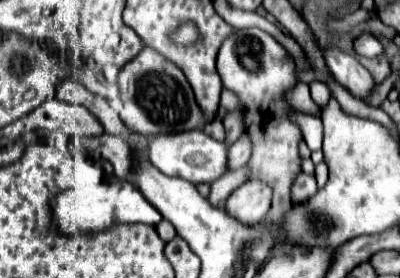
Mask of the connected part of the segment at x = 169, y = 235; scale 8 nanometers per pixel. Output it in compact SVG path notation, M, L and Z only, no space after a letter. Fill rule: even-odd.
M162 219L162 221L160 221L160 225L156 225L156 231L158 231L158 235L160 235L160 239L162 239L164 243L168 243L168 241L172 241L172 239L176 237L174 227L172 227L166 219Z

